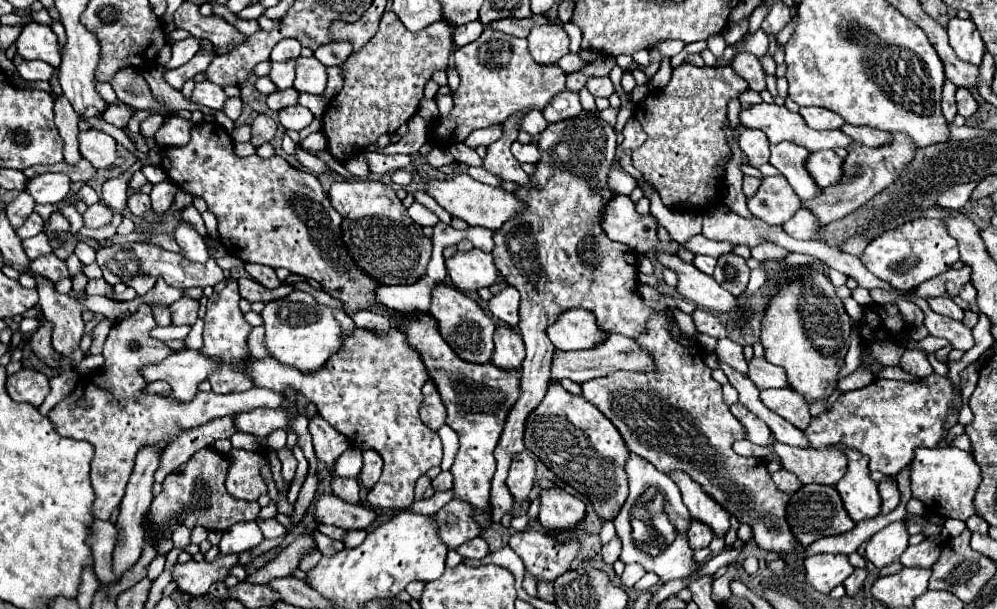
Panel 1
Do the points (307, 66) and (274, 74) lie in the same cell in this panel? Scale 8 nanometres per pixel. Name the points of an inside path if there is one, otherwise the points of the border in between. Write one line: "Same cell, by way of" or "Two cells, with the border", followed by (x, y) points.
Two cells, with the border (294, 87), (294, 80), (296, 77), (296, 60)

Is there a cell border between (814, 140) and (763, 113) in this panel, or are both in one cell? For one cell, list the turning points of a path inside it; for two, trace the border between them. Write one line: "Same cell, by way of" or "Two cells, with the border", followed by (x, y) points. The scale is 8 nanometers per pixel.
Same cell, by way of (788, 129)

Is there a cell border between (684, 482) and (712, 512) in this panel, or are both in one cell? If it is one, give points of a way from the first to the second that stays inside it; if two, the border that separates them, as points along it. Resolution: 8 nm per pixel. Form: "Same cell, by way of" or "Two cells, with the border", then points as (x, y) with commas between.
Same cell, by way of (697, 494)

